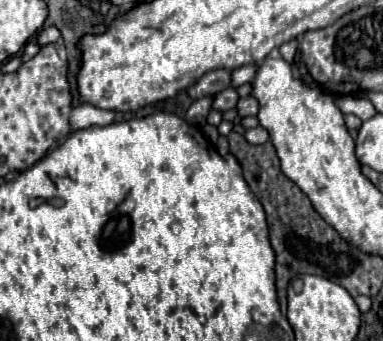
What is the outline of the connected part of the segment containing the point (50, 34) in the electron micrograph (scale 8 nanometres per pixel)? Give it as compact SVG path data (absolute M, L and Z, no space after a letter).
M47 27L47 29L43 29L43 31L37 35L37 43L39 43L41 47L45 47L45 45L49 45L49 43L57 43L59 37L61 37L61 33L59 33L55 27Z

